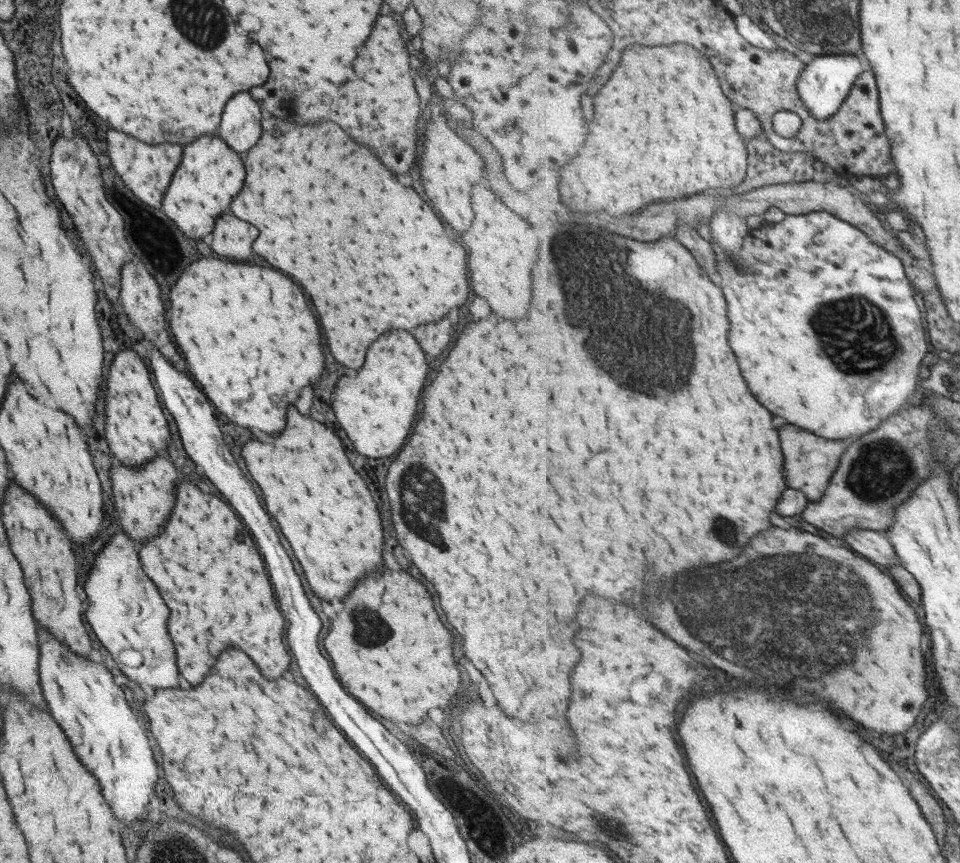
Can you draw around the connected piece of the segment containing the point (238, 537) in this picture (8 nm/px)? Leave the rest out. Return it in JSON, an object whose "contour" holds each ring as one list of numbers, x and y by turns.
{"contour":[[179,484,175,490,175,506,163,532,141,546,139,562,169,608,167,634,175,646,177,670,191,686,197,686,207,676,215,658,227,646,241,648,241,652,253,660,253,664,267,680,279,678,285,672,289,664,289,654,283,646,285,620,273,602,273,592,263,568,263,560,255,550,247,528,241,526,225,502,199,492,193,484]]}

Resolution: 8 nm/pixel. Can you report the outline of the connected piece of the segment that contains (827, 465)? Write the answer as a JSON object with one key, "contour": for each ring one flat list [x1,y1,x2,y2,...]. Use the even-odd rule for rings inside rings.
{"contour":[[787,424,781,426,781,442,783,442,781,448,785,448,785,476,789,478,789,486,804,492,811,502,819,502,824,498,825,491,828,490,832,476,836,474,850,441,829,440]]}

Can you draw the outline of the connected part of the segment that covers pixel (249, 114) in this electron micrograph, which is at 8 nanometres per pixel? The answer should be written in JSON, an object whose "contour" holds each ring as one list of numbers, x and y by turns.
{"contour":[[237,92,233,94,223,108,221,114,221,128,219,128,219,138,235,152,245,152,251,148,259,134,259,116,261,112,255,108,255,100,247,92]]}

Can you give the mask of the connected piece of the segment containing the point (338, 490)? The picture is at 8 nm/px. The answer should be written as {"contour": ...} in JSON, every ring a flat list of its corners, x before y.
{"contour":[[289,406,285,430,273,442,245,442,241,458,261,490,267,514,287,538,309,588,319,598,345,598,361,576,381,566,383,534,377,506,349,466,335,432]]}

